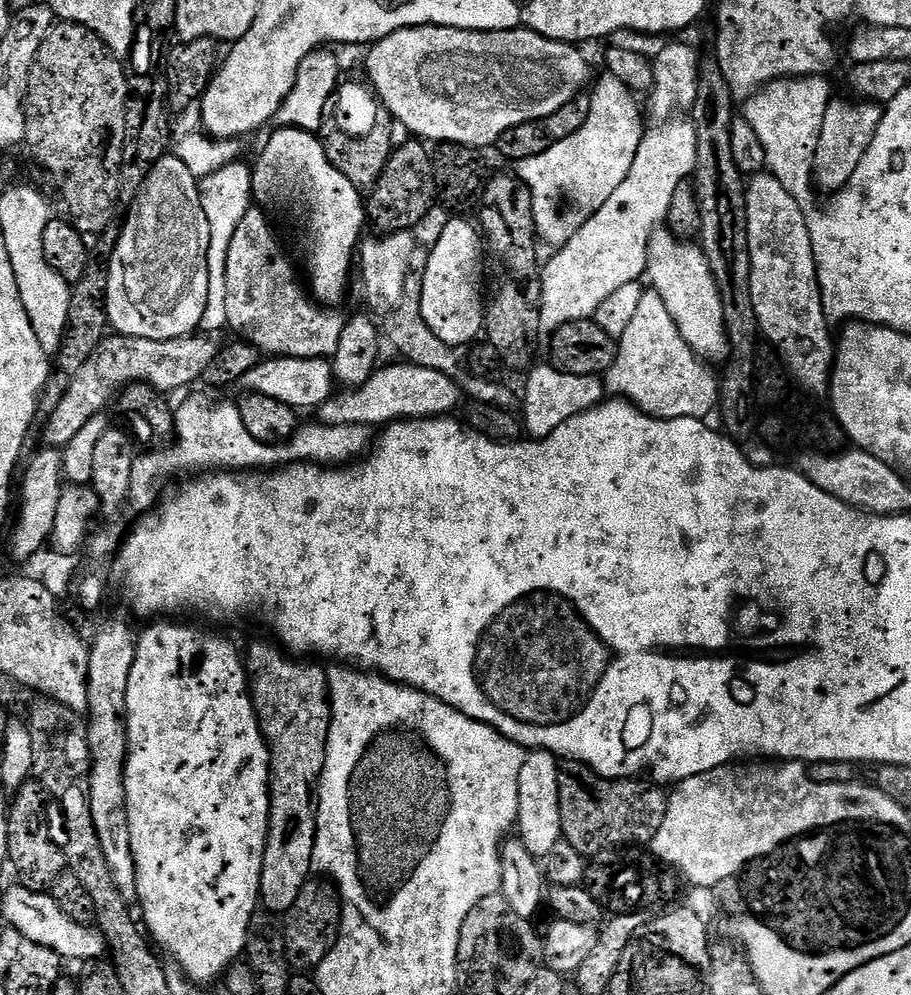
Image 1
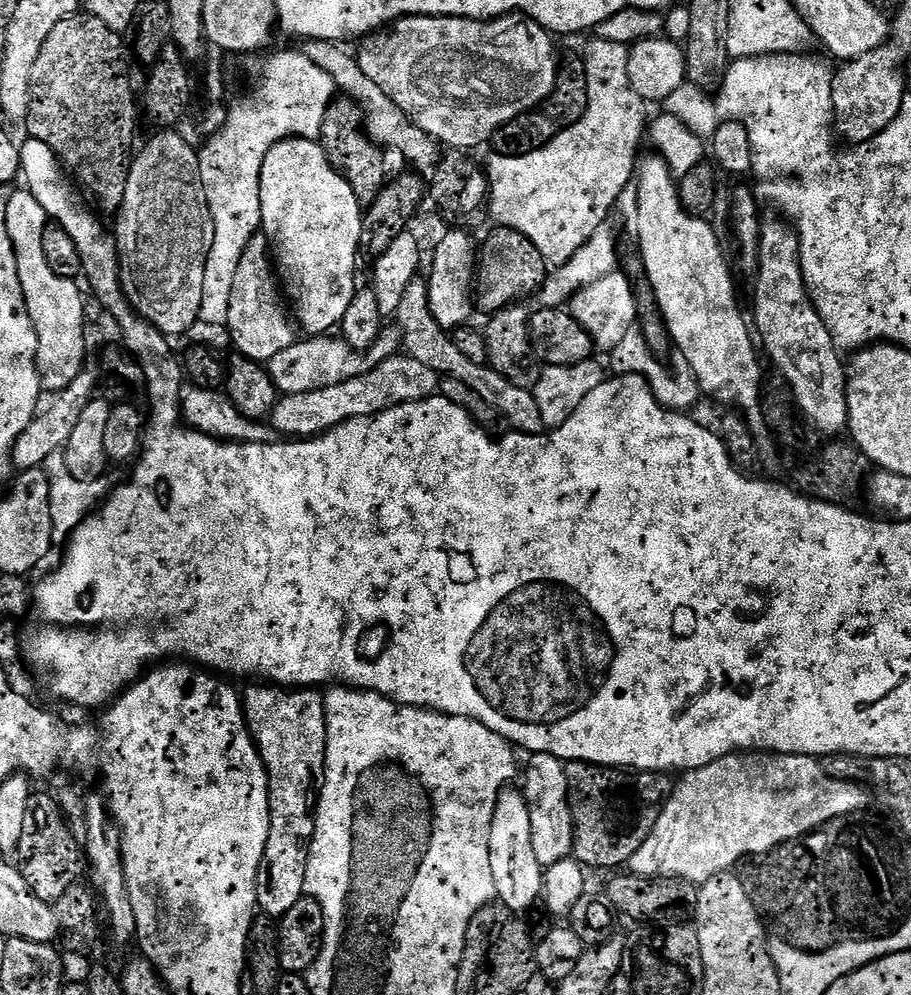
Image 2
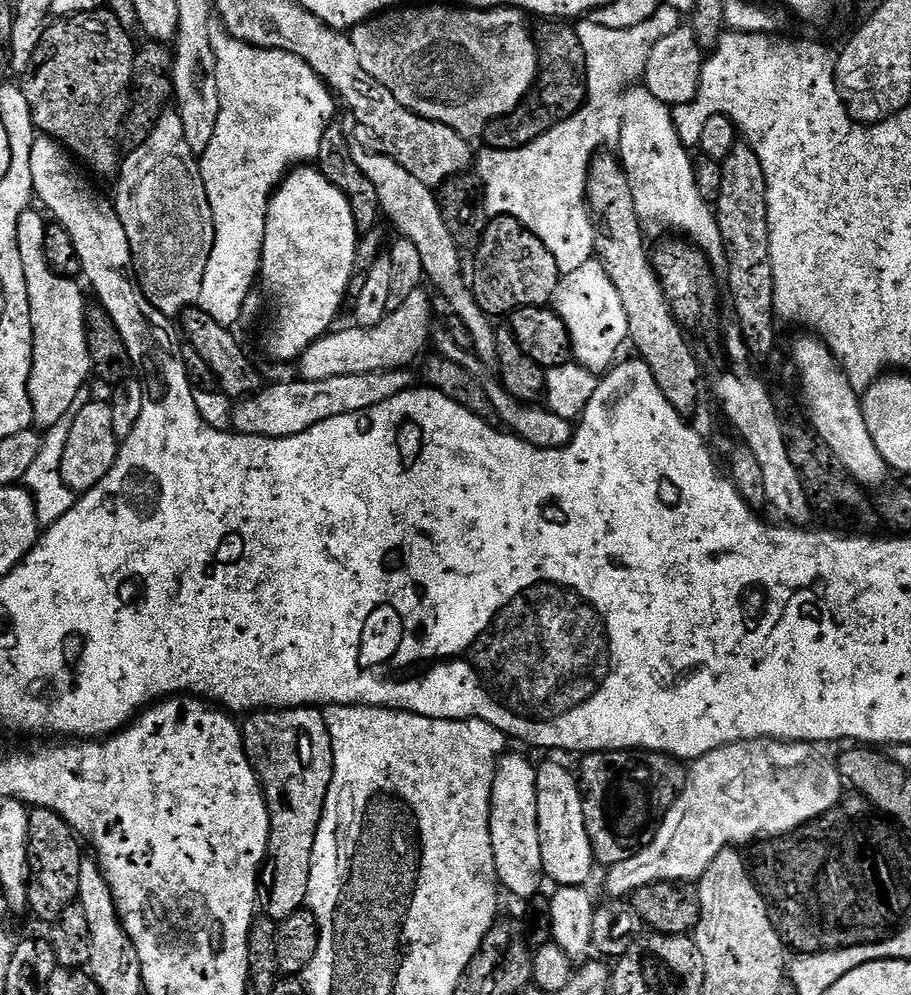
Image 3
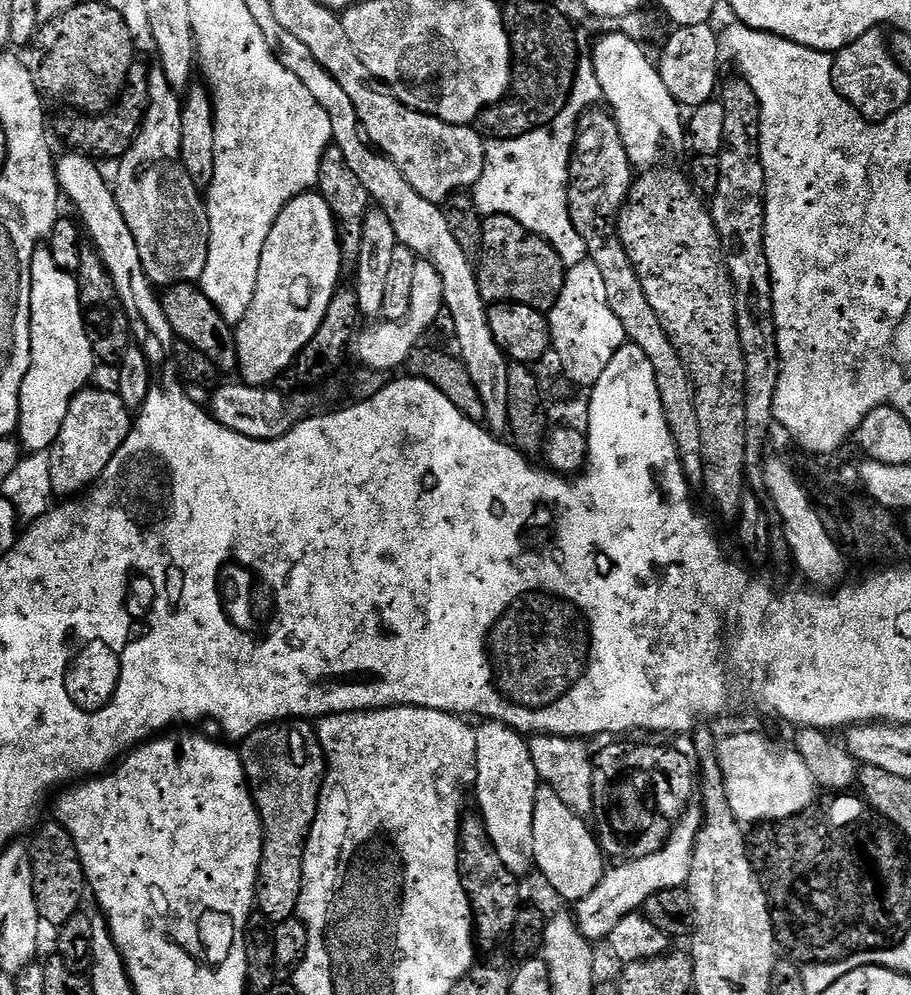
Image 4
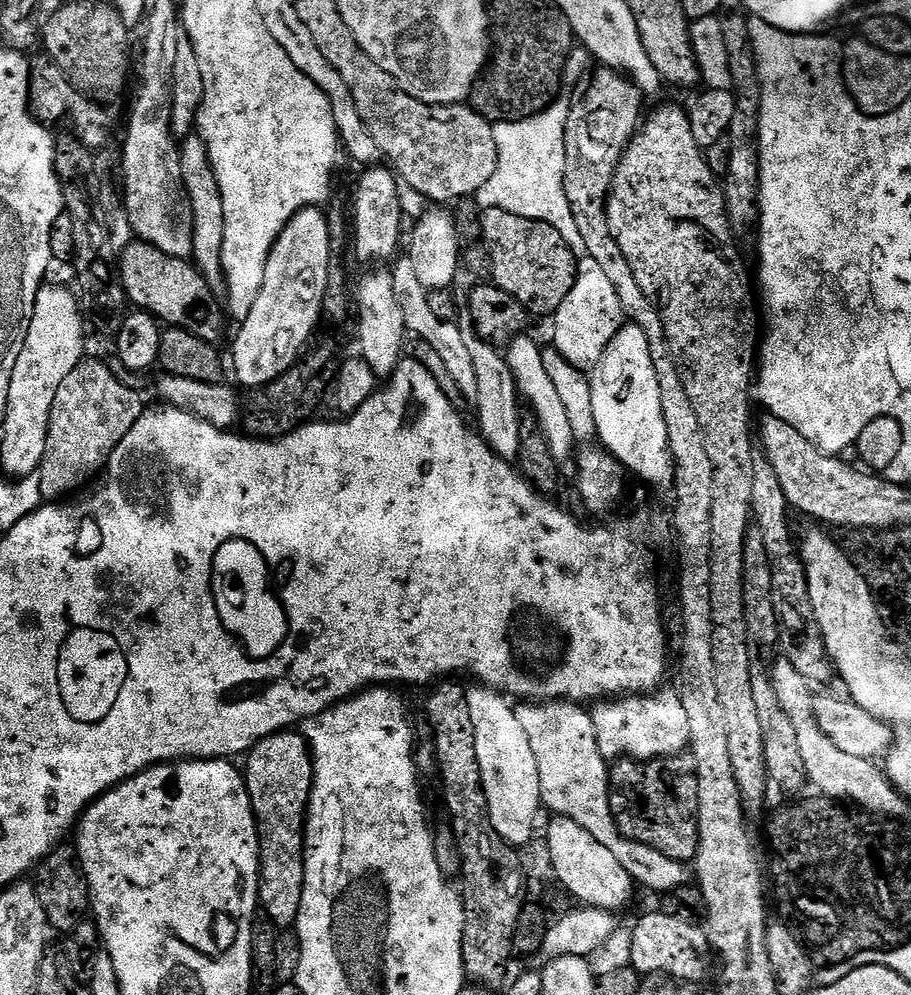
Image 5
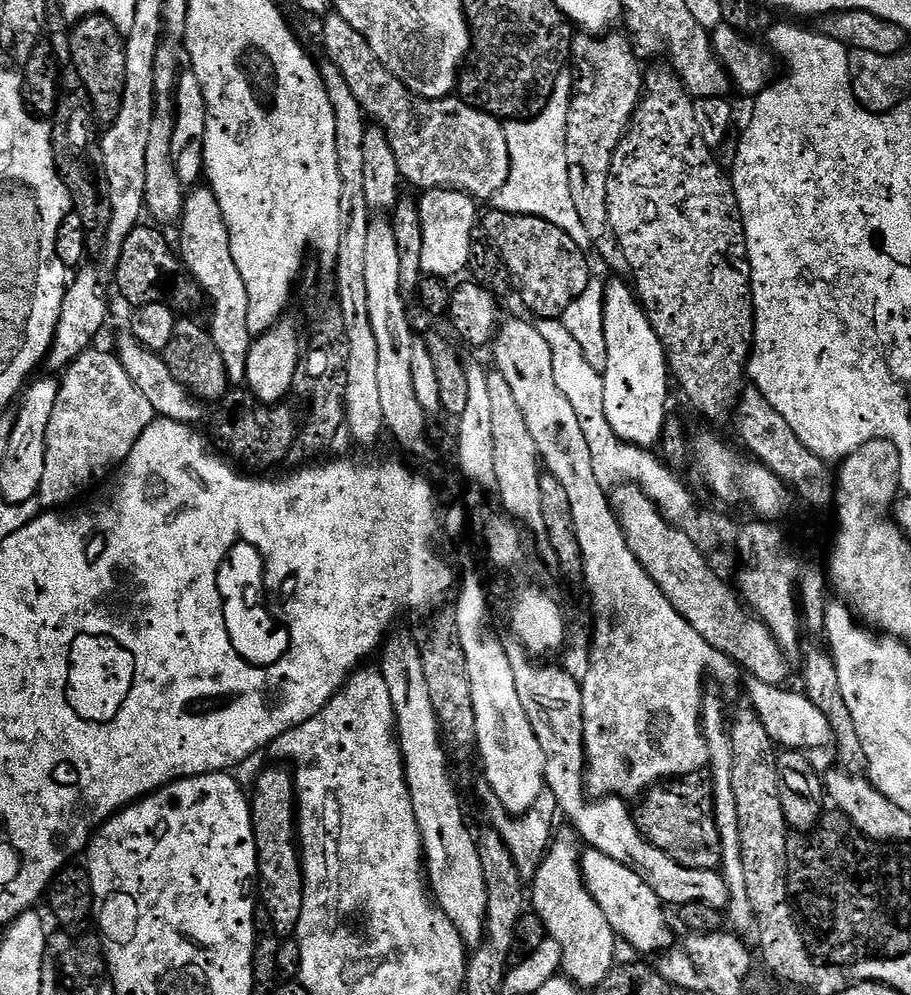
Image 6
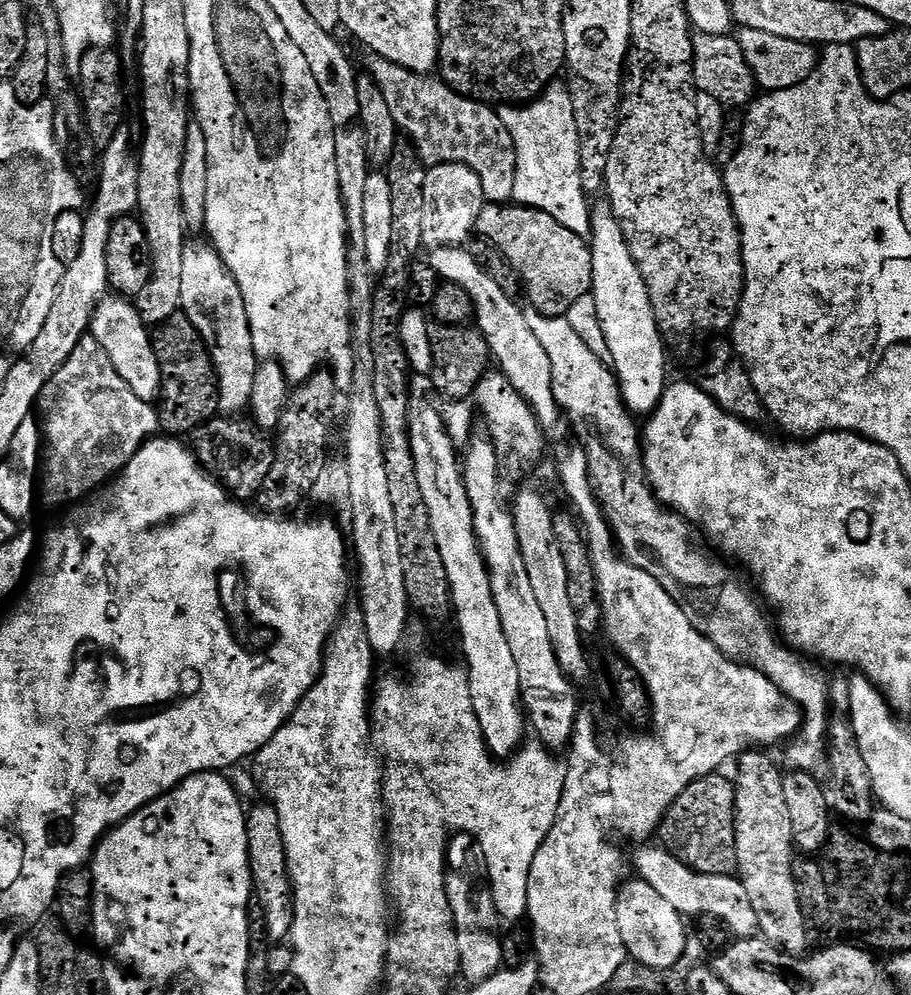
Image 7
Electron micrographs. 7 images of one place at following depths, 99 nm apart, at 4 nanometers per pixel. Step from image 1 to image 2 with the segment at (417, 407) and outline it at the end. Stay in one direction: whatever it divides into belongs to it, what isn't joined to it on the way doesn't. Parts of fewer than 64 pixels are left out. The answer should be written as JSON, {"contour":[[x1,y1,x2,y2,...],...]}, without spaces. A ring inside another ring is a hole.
{"contour":[[397,354,386,358,386,362,374,366,374,370,370,370,358,378,350,378,350,382,338,382,338,386,326,386,326,390,310,390,310,394,281,395,272,411,270,424,284,438,320,436,323,432,329,432,331,428,337,428,339,424,345,424,348,420,377,416,394,406,402,406,406,402,422,402,426,398,437,395,440,382,441,377,437,376,434,370,430,370,430,366,422,366,422,362,418,362,418,358]]}

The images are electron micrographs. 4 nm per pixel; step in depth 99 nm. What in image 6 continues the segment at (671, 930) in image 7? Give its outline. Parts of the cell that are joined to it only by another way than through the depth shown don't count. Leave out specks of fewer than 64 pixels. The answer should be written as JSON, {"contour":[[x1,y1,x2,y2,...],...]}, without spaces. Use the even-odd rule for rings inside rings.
{"contour":[[585,847,580,857,580,871,584,873,585,888,594,902,598,902,602,914,606,914,606,922,610,922,623,943,625,940,636,952,653,954,672,947,674,937,668,929,665,905,633,868,628,868,622,862,614,862,614,858,602,854,596,848]]}

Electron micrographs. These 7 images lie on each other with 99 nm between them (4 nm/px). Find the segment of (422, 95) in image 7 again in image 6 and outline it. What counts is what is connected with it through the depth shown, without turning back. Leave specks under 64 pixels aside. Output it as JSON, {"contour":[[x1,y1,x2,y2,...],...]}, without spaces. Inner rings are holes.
{"contour":[[328,14,323,17,324,29,320,32,320,40,324,43,324,52,327,63,335,64,342,74,346,86,354,98,358,100,361,110,369,121,375,122,390,142,390,150,394,150,394,158,398,162,401,181,413,184,419,190,433,188,454,188,468,193,469,196,480,202,491,201,492,197,506,186,506,178,510,174,510,150,506,146,504,125,495,116,480,112,470,107,459,98,447,100,422,100,412,95,405,88,404,83,384,69,370,46,354,26,350,26,341,16]]}

